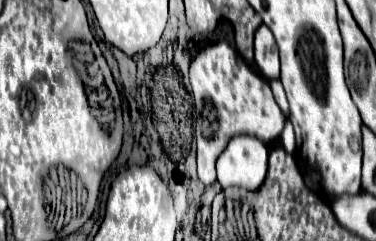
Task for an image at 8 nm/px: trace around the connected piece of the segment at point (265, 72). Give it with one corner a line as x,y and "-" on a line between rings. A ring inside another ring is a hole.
263,24
255,34
255,64
265,80
279,78
279,48
275,46
275,36

